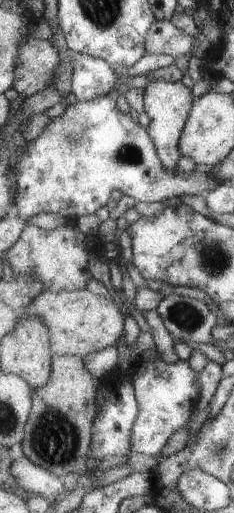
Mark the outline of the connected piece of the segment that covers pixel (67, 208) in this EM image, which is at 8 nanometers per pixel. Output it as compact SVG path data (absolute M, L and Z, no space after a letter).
M109 95L92 100L76 101L45 126L40 137L30 141L30 149L22 156L18 166L18 191L16 208L20 218L31 219L39 213L57 213L65 218L78 218L97 213L97 209L109 205L111 193L118 189L122 195L129 195L136 202L155 203L167 201L181 195L204 196L218 179L209 169L195 168L192 172L172 172L159 157L149 129L131 117L129 112L119 111L115 99Z

